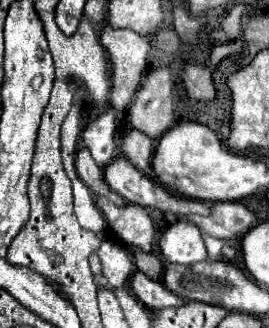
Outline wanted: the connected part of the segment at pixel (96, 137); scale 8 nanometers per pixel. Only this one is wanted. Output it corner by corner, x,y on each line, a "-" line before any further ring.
106,109
100,113
94,121
88,123
88,127
82,133
82,141
90,149
94,161
104,167
114,159
114,131
116,131
116,109

